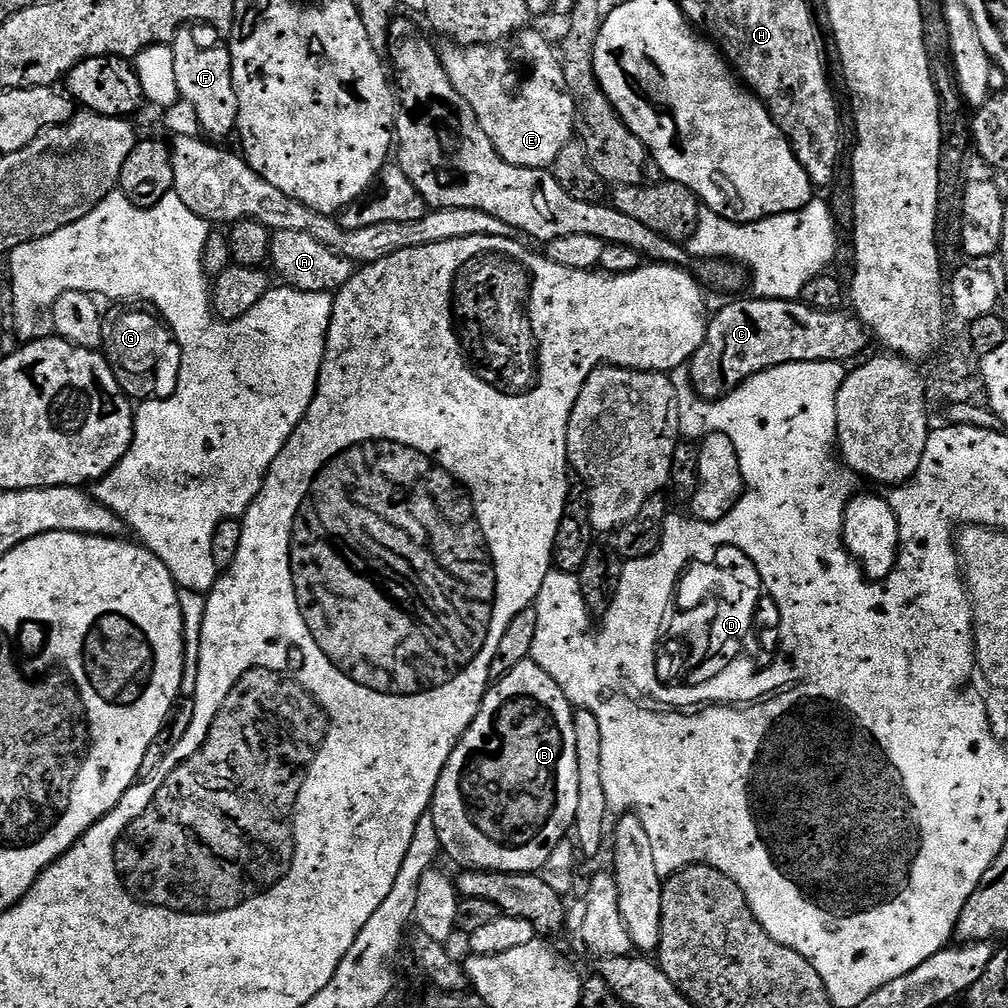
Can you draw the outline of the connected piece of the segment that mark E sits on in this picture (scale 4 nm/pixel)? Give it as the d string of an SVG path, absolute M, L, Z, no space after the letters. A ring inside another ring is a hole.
M525 30L519 33L520 60L524 65L519 68L512 61L507 47L491 44L457 44L445 43L445 48L439 49L440 61L450 78L454 82L454 90L470 102L470 110L478 118L482 130L486 130L486 138L494 142L494 150L506 162L519 168L551 169L553 162L562 154L566 146L577 135L578 117L576 115L576 97L568 87L568 79L564 77L564 66L561 57L552 49L552 44L540 32Z

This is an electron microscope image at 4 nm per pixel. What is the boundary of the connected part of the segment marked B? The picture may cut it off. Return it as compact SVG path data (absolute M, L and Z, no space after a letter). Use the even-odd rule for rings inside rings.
M529 658L523 660L510 674L495 681L484 694L478 714L474 722L464 731L464 737L456 743L456 748L450 754L442 774L438 778L438 786L432 795L430 815L434 818L434 830L438 830L440 847L445 857L449 856L464 870L479 870L481 872L531 872L539 873L546 866L546 858L554 854L554 850L573 831L578 810L578 750L574 750L574 718L572 703L558 686L554 676L539 662Z

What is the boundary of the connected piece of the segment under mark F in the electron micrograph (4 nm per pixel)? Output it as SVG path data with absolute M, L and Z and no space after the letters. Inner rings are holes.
M191 31L177 32L171 43L178 90L182 99L194 106L201 133L209 141L224 142L228 135L236 132L238 118L238 94L234 90L232 77L232 53L227 47L203 48L188 32Z

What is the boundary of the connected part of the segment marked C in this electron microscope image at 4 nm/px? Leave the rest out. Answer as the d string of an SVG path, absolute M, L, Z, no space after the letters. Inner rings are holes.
M736 298L733 304L728 304L720 313L713 315L708 322L708 333L702 342L702 346L697 350L696 355L690 361L690 369L692 368L692 380L690 380L691 387L695 388L696 395L702 400L721 400L723 396L729 396L735 388L745 384L748 377L757 376L759 372L765 372L771 368L778 366L786 366L787 364L805 364L806 362L826 362L827 360L835 360L837 362L849 362L855 356L863 357L865 355L864 347L870 341L870 333L867 328L860 322L860 317L848 310L841 310L839 312L823 312L817 308L811 308L809 304L797 302L795 300L767 300L763 298L751 298L752 300L740 300L744 298Z

